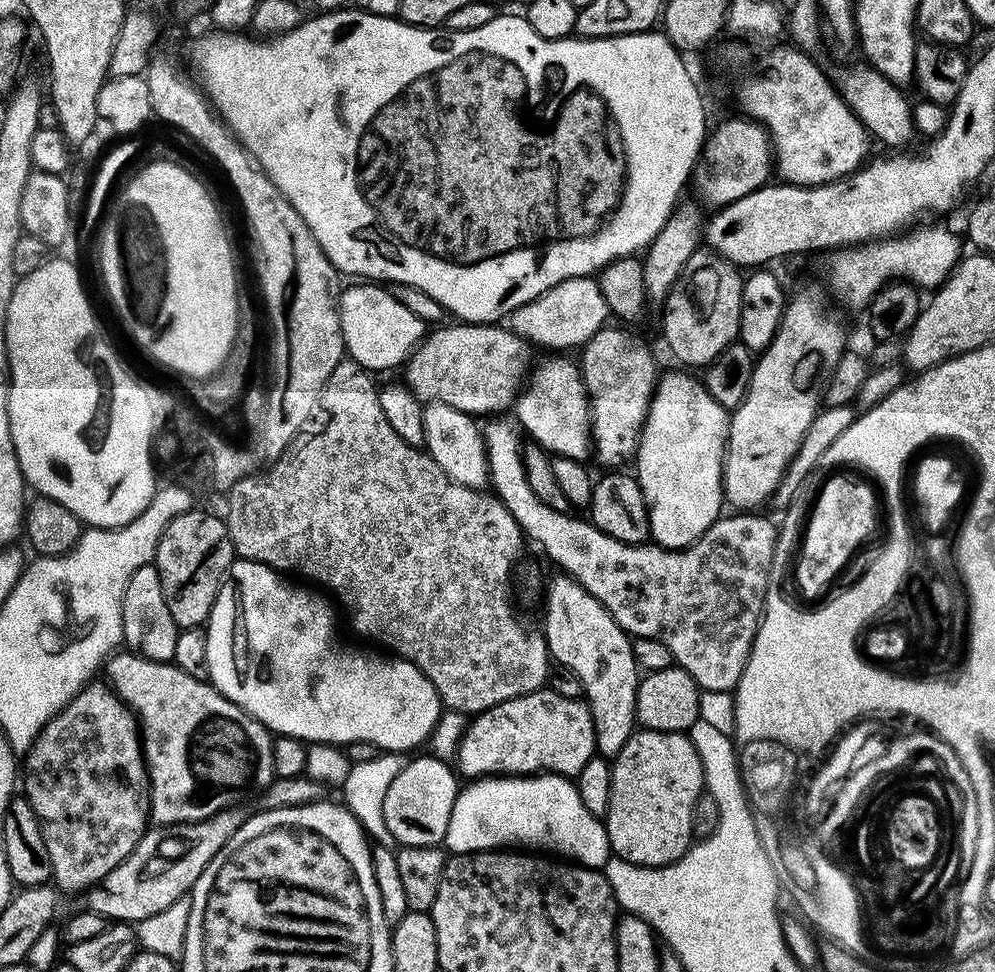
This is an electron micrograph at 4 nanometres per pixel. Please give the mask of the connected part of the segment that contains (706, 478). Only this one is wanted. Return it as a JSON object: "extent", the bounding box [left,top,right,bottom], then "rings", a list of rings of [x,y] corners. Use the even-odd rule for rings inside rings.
{"extent":[634,372,730,548],"rings":[[[680,372],[659,377],[656,391],[652,393],[652,405],[644,419],[644,429],[640,432],[640,444],[636,447],[634,479],[648,507],[651,539],[661,548],[690,548],[715,520],[721,519],[720,504],[725,503],[724,455],[728,451],[730,412],[712,399],[707,387],[697,377],[696,380]]]}

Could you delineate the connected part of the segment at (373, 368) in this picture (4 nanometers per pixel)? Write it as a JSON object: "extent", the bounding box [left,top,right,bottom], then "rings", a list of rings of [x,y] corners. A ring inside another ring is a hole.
{"extent":[340,282,426,374],"rings":[[[356,282],[353,288],[345,287],[340,293],[340,329],[344,339],[345,353],[373,374],[383,368],[399,369],[416,351],[416,345],[426,335],[426,325],[402,302],[392,297],[387,287],[372,282]]]}

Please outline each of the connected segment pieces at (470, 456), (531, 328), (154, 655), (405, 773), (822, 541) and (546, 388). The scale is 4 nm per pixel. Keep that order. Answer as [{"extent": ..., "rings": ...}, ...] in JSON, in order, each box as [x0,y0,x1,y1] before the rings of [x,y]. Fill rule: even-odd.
[{"extent":[423,404,490,489],"rings":[[[428,404],[423,409],[423,415],[424,448],[434,458],[434,462],[438,462],[438,466],[442,466],[442,470],[446,470],[446,474],[454,482],[471,488],[487,489],[490,484],[488,455],[484,433],[477,417],[445,404]]]},{"extent":[507,277,610,350],"rings":[[[583,277],[566,279],[558,283],[550,290],[546,291],[538,299],[532,300],[527,304],[527,309],[532,311],[548,303],[546,314],[513,314],[507,317],[507,325],[518,336],[522,336],[531,343],[538,343],[548,346],[550,350],[568,350],[574,346],[581,347],[586,344],[594,333],[603,328],[609,319],[610,313],[606,306],[605,299],[599,283],[593,277]]]},{"extent":[122,563,182,662],"rings":[[[155,563],[134,570],[130,582],[126,582],[122,598],[122,630],[127,651],[147,660],[172,662],[177,659],[176,647],[180,644],[182,632],[176,627],[170,606],[166,606],[166,594],[162,594],[162,582]]]},{"extent":[384,755,458,846],"rings":[[[435,755],[409,759],[386,790],[384,820],[388,830],[400,846],[440,846],[450,822],[452,807],[458,791],[458,776],[443,759]]]},{"extent":[796,471,877,600],"rings":[[[837,471],[832,474],[837,476],[830,477],[821,486],[820,497],[812,508],[812,517],[807,517],[806,527],[798,544],[800,557],[796,560],[796,584],[808,600],[823,594],[824,587],[847,566],[856,547],[876,528],[877,489],[872,489],[866,481],[859,480],[848,472],[851,471]]]},{"extent":[514,354,593,461],"rings":[[[564,354],[550,356],[531,369],[530,379],[514,405],[515,419],[523,435],[553,457],[587,461],[593,451],[592,408],[588,405],[588,393],[584,391],[581,365],[567,360]]]}]

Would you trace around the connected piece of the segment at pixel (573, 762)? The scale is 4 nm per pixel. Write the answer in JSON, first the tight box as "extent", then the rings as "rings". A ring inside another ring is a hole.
{"extent":[454,690,596,778],"rings":[[[541,690],[475,713],[456,747],[454,768],[461,777],[468,776],[464,778],[533,774],[576,778],[596,755],[594,722],[585,701]]]}

